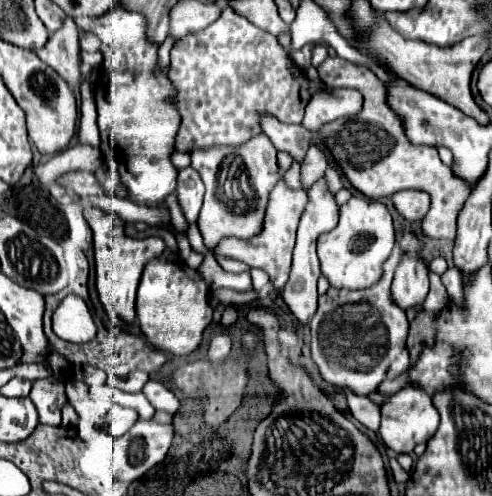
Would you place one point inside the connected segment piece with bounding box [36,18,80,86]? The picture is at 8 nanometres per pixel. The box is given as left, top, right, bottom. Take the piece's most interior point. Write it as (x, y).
(62, 53)

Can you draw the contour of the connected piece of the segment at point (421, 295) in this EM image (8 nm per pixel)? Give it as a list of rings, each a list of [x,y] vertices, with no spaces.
[[[408,228],[404,230],[404,240],[400,242],[400,246],[402,250],[406,250],[406,256],[394,274],[392,302],[408,312],[410,308],[424,304],[428,296],[428,268],[424,266],[418,252],[420,242],[410,234]]]

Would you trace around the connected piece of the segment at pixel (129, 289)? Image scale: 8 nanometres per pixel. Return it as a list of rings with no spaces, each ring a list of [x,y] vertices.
[[[94,206],[84,208],[84,218],[94,232],[96,289],[99,300],[112,320],[118,317],[125,323],[133,323],[136,316],[134,312],[136,288],[142,270],[148,260],[164,254],[166,244],[160,236],[154,236],[154,240],[136,240],[132,236],[126,236],[126,222],[116,220],[116,214],[104,212],[102,208],[94,208]]]

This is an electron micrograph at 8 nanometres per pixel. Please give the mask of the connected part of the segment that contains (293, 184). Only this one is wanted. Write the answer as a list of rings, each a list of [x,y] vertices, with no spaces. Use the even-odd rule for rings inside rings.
[[[293,160],[291,168],[283,174],[283,178],[289,188],[295,190],[302,189],[300,182],[300,165],[296,160]]]

